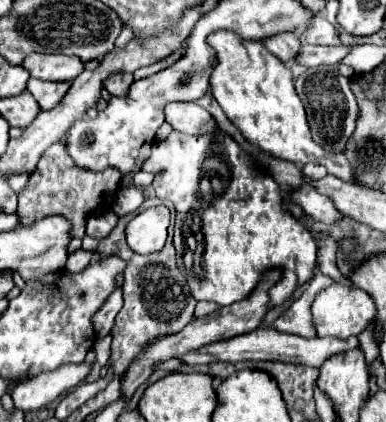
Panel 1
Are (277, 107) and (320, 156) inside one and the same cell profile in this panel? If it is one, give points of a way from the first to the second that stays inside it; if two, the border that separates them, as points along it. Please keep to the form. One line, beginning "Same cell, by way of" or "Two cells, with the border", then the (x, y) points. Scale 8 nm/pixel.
Same cell, by way of (289, 123), (293, 137)

